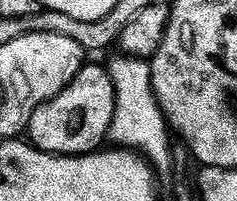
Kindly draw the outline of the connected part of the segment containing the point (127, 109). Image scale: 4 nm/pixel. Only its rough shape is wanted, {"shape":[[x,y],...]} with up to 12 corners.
{"shape":[[150,61],[112,65],[117,148],[171,152]]}

